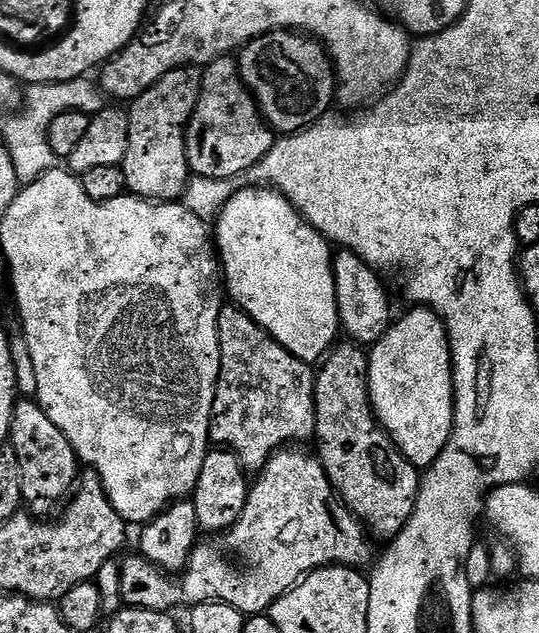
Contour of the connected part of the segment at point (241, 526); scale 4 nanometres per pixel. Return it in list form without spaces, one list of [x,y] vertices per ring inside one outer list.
[[[283,447],[275,452],[270,462],[253,478],[246,506],[238,522],[223,533],[199,540],[179,577],[167,575],[147,557],[123,556],[120,561],[120,591],[123,602],[132,609],[170,613],[177,605],[193,607],[209,601],[219,601],[236,607],[236,611],[244,615],[262,615],[272,608],[276,599],[280,599],[288,590],[300,584],[315,569],[322,569],[326,565],[362,567],[370,557],[369,543],[371,544],[363,526],[355,520],[334,492],[334,487],[317,456],[310,454],[309,457],[298,449],[301,448]]]

